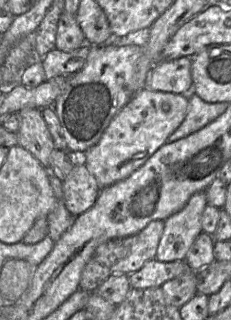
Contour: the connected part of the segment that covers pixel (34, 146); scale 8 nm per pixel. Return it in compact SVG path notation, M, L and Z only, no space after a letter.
M42 109L20 111L21 124L17 132L18 145L29 151L46 169L55 148L52 136L42 116Z

